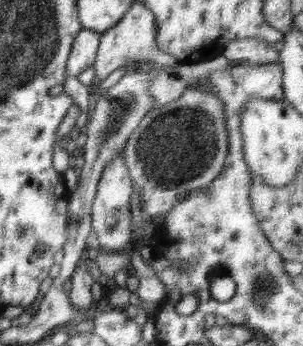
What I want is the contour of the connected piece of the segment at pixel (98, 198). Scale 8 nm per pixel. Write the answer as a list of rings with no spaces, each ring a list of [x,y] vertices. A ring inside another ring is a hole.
[[[123,150],[104,170],[92,203],[91,230],[96,233],[105,252],[121,250],[127,243],[132,242],[131,195],[135,185],[129,178],[122,153]]]

